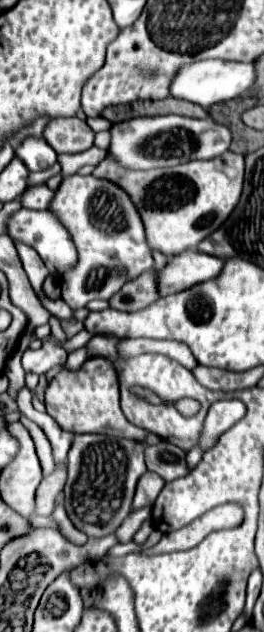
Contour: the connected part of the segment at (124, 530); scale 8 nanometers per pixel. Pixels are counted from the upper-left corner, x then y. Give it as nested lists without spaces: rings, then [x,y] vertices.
[[[140,507],[140,509],[134,509],[134,511],[124,519],[124,523],[118,527],[118,531],[116,531],[116,537],[120,539],[120,543],[132,541],[134,533],[136,533],[138,527],[142,525],[142,521],[146,521],[146,519],[152,517],[150,513],[152,513],[152,507]]]

